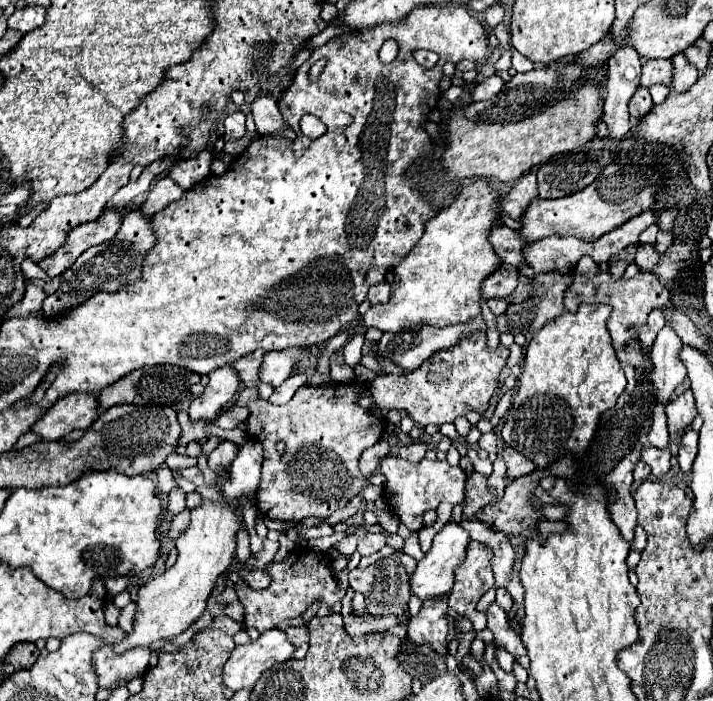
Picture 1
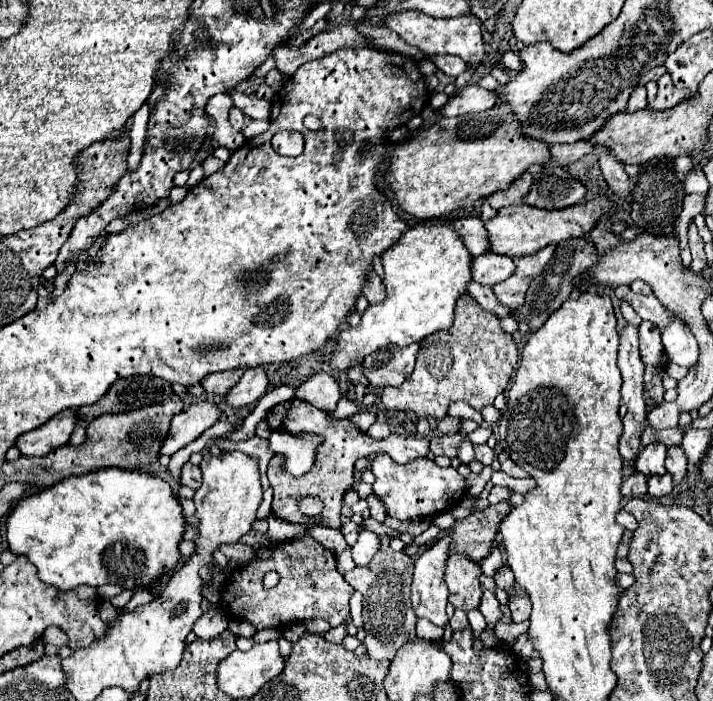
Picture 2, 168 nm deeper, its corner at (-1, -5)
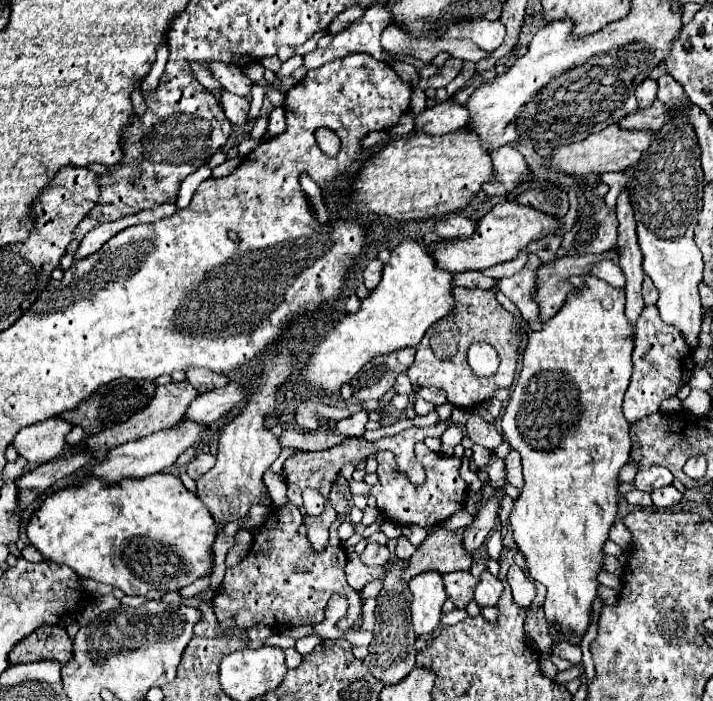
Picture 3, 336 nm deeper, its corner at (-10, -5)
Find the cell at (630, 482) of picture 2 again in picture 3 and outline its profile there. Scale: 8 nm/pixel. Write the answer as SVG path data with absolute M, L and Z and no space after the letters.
M632 488L628 494L626 494L626 500L634 506L652 506L652 498L648 492L640 492L636 488Z

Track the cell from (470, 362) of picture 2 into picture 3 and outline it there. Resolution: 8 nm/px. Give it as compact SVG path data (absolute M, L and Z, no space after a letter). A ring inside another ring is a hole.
M454 286L456 308L454 314L442 318L438 324L428 328L422 342L416 346L416 360L408 368L406 376L414 388L434 386L448 394L448 402L460 408L478 406L488 398L496 396L496 390L510 388L516 376L518 364L518 346L522 340L522 330L516 326L514 316L496 300L492 290L470 290ZM472 342L488 342L496 348L500 356L500 368L494 376L476 376L466 360L468 348Z

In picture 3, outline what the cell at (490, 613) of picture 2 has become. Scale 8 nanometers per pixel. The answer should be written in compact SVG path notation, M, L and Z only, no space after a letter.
M484 572L480 576L480 584L474 590L474 600L478 602L480 608L488 608L488 606L498 606L500 594L502 594L502 582L492 576L490 572Z

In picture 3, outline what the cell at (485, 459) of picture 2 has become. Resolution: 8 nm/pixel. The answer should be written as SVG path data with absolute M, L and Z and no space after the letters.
M474 444L472 446L472 450L474 450L474 456L472 456L472 460L474 460L474 464L482 470L488 462L490 462L490 450L488 448L484 448L484 446L478 446L478 444Z

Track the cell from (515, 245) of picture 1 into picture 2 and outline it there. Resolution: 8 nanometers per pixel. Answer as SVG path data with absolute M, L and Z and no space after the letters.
M457 218L451 222L451 228L457 232L459 240L465 244L471 256L481 256L483 252L489 252L487 230L481 218Z

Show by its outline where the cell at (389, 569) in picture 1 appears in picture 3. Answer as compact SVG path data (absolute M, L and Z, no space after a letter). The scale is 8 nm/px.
M348 556L348 564L346 564L348 584L356 590L362 590L372 580L382 577L384 580L383 599L377 599L378 605L375 610L377 621L374 626L374 638L368 646L370 654L364 658L364 664L368 666L368 670L376 674L376 678L382 680L384 684L400 682L416 666L416 646L414 646L416 634L412 630L412 612L410 612L412 594L408 594L408 582L400 578L400 574L404 572L404 566L408 566L408 560L402 560L398 556L393 563L388 560L385 565L372 566L372 568L364 566L358 556Z

